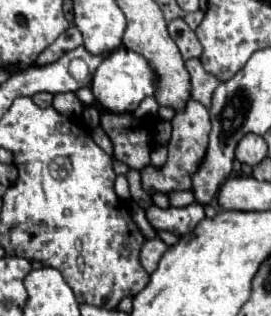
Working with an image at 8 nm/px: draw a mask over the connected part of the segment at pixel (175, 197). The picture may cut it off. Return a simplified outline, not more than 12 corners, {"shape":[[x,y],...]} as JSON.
{"shape":[[171,191],[173,207],[187,207],[195,201],[191,191]]}

